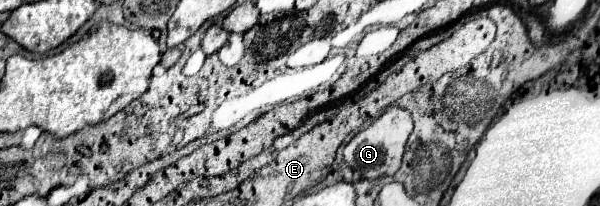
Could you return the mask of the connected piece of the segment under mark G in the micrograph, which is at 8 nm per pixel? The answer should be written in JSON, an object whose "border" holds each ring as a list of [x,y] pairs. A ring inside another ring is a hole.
{"border":[[[389,107],[371,127],[359,131],[343,149],[343,159],[345,163],[361,177],[361,179],[369,179],[375,181],[383,175],[395,175],[401,159],[403,159],[403,147],[409,139],[409,133],[413,131],[413,121],[411,115],[401,109],[401,107]]]}

